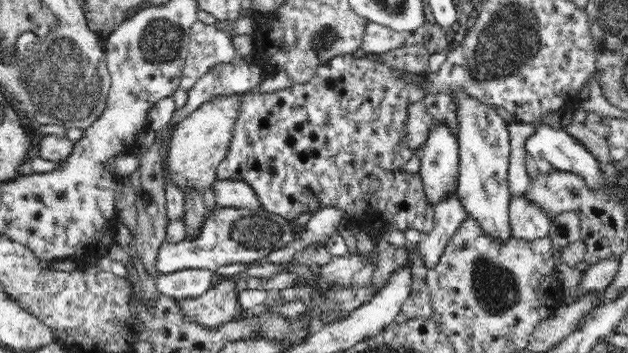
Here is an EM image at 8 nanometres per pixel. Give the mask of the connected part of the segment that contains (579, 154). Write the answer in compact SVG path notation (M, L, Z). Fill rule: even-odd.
M542 124L525 141L524 151L535 159L546 159L555 169L582 176L592 190L605 186L603 171L594 155L564 130Z

